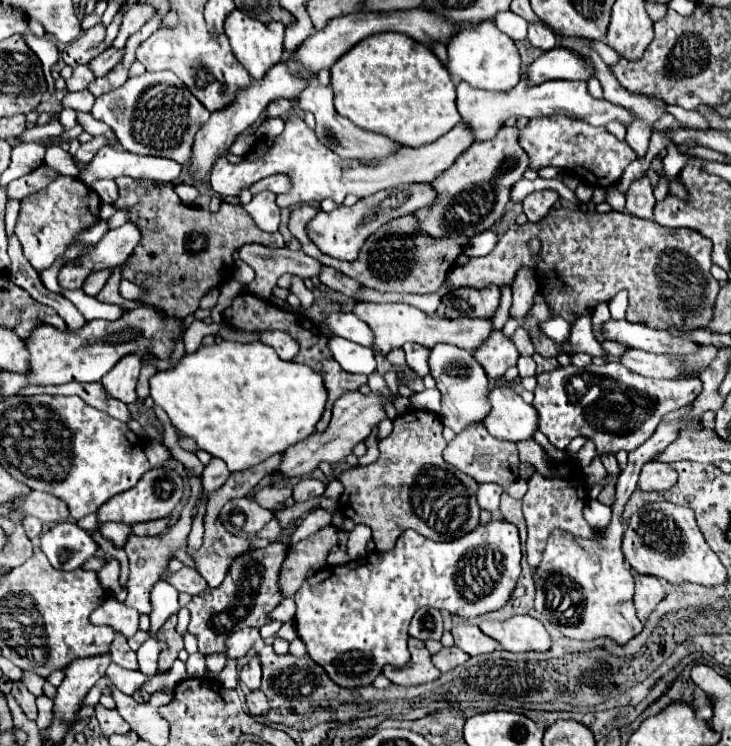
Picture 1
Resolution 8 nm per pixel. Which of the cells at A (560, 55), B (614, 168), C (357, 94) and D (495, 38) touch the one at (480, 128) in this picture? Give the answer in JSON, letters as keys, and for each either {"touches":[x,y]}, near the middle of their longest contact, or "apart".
{"A":{"touches":[550,80]},"B":{"touches":[570,117]},"C":{"touches":[456,102]},"D":{"touches":[491,90]}}

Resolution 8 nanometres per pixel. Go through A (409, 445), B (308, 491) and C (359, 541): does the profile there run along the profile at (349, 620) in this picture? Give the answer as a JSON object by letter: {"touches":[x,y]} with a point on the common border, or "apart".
{"A":{"touches":[426,537]},"B":"apart","C":{"touches":[360,559]}}

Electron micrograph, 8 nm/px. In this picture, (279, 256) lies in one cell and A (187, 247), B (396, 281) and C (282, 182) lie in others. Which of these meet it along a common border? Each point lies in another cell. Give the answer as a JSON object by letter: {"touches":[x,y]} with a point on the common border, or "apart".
{"A":{"touches":[260,244]},"B":{"touches":[312,256]},"C":"apart"}

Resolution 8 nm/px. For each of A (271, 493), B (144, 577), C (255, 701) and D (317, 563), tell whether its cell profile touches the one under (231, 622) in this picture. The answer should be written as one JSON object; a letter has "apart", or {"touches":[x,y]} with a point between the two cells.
{"A":"apart","B":"apart","C":"apart","D":{"touches":[280,572]}}

